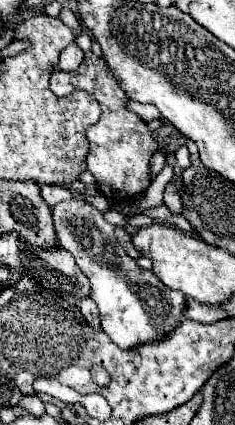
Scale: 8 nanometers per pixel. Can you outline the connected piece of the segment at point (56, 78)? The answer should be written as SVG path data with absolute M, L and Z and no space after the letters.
M87 52L83 64L75 72L55 70L51 74L51 90L55 94L71 94L73 90L85 90L95 100L99 100L101 118L95 126L87 130L87 170L95 176L95 182L103 196L107 196L109 200L125 200L143 194L151 184L149 160L159 150L159 142L155 140L147 124L137 114L125 108L129 98L113 78L107 64L93 52Z

